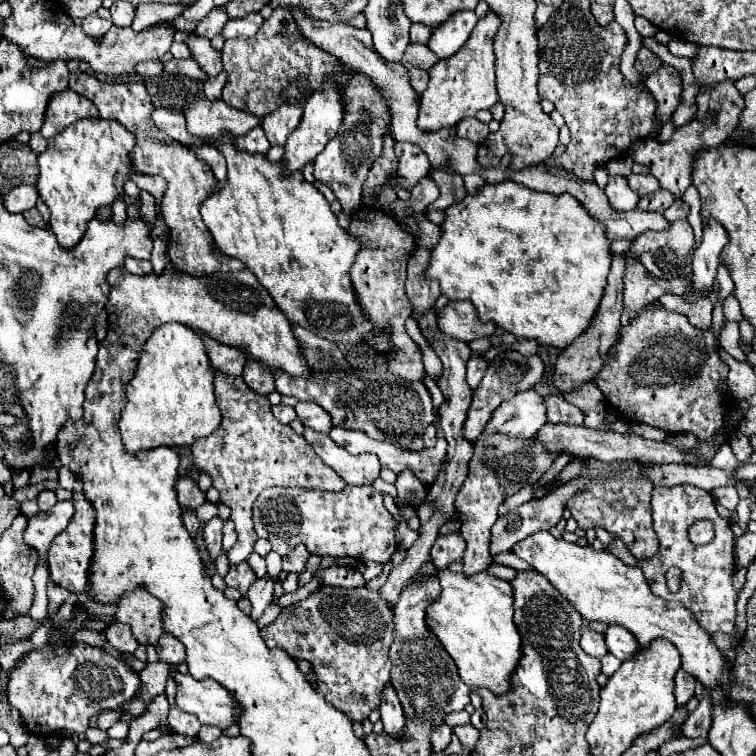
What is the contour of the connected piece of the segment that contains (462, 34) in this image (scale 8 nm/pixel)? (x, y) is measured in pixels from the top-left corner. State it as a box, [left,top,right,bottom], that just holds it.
[428,11,478,59]

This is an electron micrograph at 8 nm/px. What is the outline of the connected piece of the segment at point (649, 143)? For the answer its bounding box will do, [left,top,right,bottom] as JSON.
[630,79,744,197]

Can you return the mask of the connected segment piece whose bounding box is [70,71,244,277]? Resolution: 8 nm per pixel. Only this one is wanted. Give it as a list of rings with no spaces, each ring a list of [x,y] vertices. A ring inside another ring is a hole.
[[[74,71],[70,73],[70,89],[92,99],[96,103],[100,117],[102,119],[116,119],[122,123],[128,131],[134,133],[136,145],[130,153],[130,163],[136,171],[142,173],[154,173],[162,175],[168,183],[164,191],[164,201],[162,201],[162,215],[164,221],[170,229],[170,243],[168,243],[168,259],[174,263],[178,271],[184,271],[186,275],[204,275],[212,271],[238,271],[244,269],[244,263],[232,257],[220,255],[220,251],[214,247],[212,235],[208,233],[206,225],[200,217],[200,203],[214,191],[216,177],[208,163],[202,163],[194,151],[184,147],[182,143],[170,139],[164,135],[154,123],[152,123],[152,111],[154,105],[150,101],[150,95],[146,93],[144,83],[136,81],[122,81],[122,83],[108,83],[100,81],[94,75]]]

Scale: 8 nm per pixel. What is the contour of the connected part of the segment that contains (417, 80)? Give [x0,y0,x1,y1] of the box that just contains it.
[409,68,429,94]

